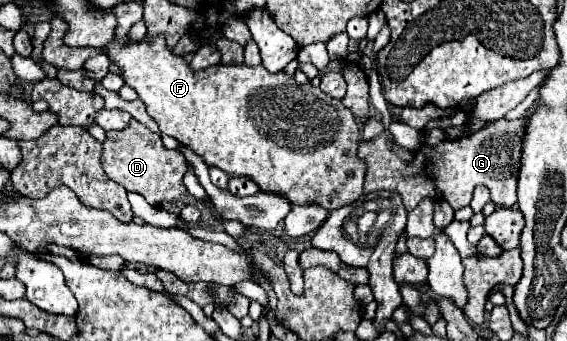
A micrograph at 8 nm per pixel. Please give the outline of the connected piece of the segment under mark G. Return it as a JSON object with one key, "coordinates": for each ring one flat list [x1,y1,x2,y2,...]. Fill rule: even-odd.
{"coordinates":[[526,111,520,119,516,121,506,121,506,119,498,119,494,125,484,127,476,133,468,133,462,135,460,139,454,141,442,141,436,147,426,147,422,145,416,153,414,153,414,161,412,163,404,163,400,161,392,151,390,145,386,141,386,133,382,133,378,139,374,141,360,141,358,147,358,159,362,159,366,163,366,179,364,179,364,195,372,193,372,191,380,191,380,189,390,189,396,191,402,201,406,211,412,211,424,197,432,197,438,199,438,195,442,199,446,199,450,203,452,209,462,209,466,205,470,205,472,199,472,191,476,185,486,185,490,189,490,199,494,205,498,207,514,207,516,205,516,177,518,177,518,165,520,165,520,143,522,143,522,135,526,129,526,115,530,111]]}

